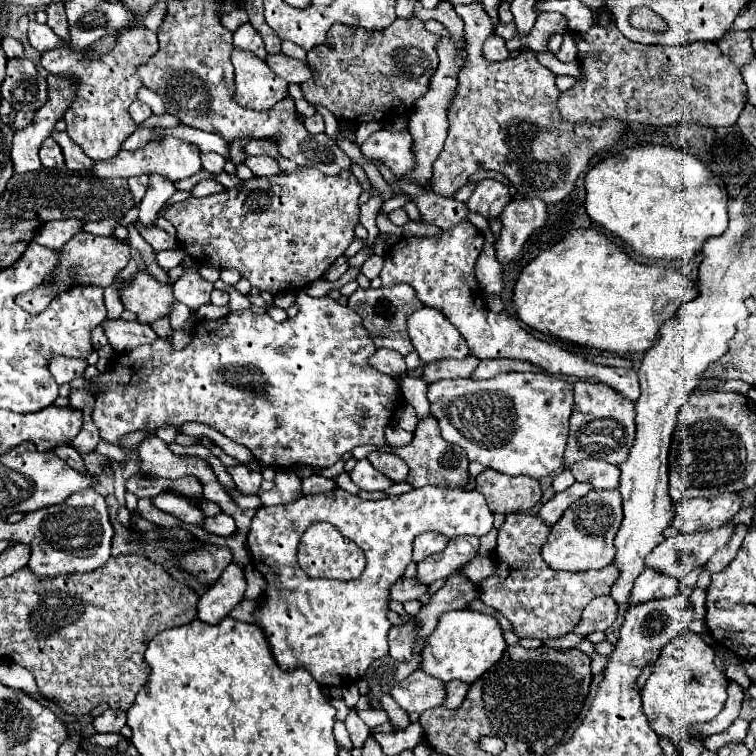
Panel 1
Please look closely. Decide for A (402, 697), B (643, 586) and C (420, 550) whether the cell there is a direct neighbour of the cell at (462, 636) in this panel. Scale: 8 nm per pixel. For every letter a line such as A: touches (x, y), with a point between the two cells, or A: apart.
A: touches (433, 675)
B: apart
C: apart

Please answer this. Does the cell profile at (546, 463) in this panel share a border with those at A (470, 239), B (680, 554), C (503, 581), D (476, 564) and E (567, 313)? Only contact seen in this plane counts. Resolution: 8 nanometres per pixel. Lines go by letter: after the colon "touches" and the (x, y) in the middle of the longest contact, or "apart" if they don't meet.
A: touches (551, 373)
B: apart
C: apart
D: apart
E: apart

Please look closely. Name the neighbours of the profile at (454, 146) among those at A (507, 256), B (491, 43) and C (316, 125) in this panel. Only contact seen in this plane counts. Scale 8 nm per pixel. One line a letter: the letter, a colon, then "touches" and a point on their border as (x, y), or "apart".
A: touches (535, 197)
B: touches (487, 59)
C: apart

